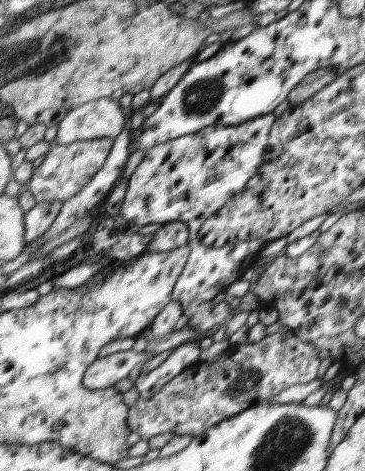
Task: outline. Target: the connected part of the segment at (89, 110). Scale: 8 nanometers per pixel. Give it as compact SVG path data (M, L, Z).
M104 98L72 109L59 125L56 140L69 145L81 140L110 137L114 140L125 129L125 115L117 100Z

